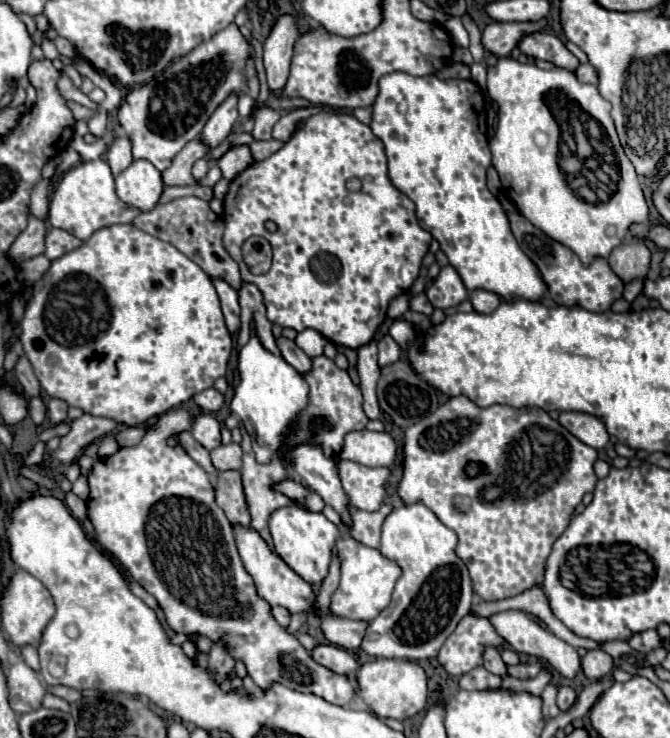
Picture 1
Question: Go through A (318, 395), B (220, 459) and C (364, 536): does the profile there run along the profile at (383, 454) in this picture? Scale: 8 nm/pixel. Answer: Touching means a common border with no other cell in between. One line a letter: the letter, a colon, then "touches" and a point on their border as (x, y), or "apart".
A: touches (346, 435)
B: apart
C: apart

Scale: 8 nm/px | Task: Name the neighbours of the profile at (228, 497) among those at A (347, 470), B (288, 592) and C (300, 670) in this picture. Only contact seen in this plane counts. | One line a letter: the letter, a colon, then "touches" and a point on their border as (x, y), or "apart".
A: apart
B: touches (242, 525)
C: touches (219, 505)

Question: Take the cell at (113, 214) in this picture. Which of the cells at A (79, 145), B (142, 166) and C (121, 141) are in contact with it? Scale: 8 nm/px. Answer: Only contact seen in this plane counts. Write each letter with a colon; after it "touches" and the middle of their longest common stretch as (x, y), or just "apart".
A: touches (91, 160)
B: touches (121, 199)
C: touches (110, 168)

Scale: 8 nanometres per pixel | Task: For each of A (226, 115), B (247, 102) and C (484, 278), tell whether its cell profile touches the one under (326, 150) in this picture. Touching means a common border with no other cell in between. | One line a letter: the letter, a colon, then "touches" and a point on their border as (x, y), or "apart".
A: apart
B: apart
C: touches (397, 187)

